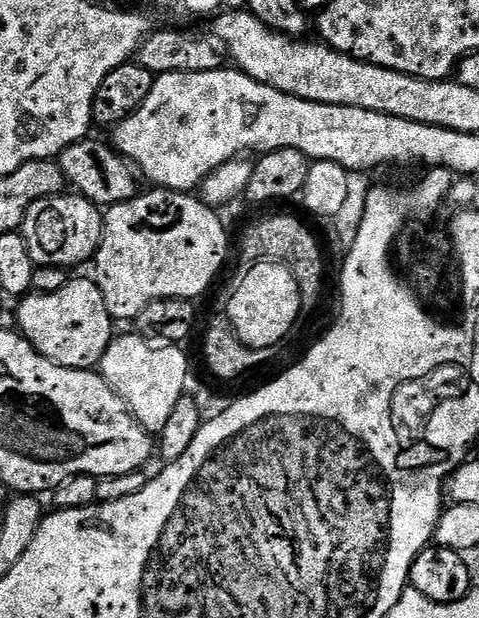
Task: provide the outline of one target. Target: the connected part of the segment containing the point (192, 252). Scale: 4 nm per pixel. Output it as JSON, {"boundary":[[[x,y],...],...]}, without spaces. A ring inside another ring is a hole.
{"boundary":[[[153,188],[128,201],[111,206],[103,214],[104,235],[96,250],[94,266],[96,286],[102,291],[106,311],[113,322],[135,322],[150,303],[158,299],[200,299],[220,273],[228,257],[228,233],[213,206],[192,193],[177,193],[174,189]]]}

